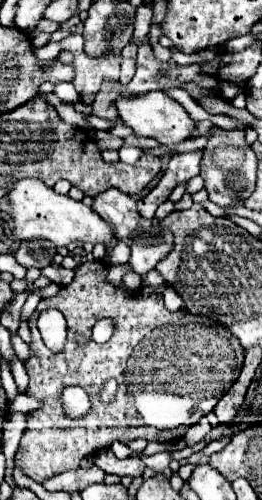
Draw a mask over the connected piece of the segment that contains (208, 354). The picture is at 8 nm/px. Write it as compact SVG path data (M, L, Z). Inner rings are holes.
M86 261L74 269L74 279L68 285L62 285L58 295L50 299L42 299L36 307L36 311L30 315L30 331L32 331L32 345L30 349L38 351L40 355L30 355L26 363L26 371L30 377L28 395L44 401L42 409L28 413L28 427L22 435L20 449L16 453L16 465L28 473L34 481L42 483L44 479L50 479L54 475L60 475L64 471L72 471L80 467L80 461L84 457L90 457L98 453L100 449L108 449L114 441L130 443L138 437L148 441L174 441L176 437L184 437L184 431L174 431L178 427L190 427L194 423L194 417L208 415L216 403L222 399L222 395L234 385L242 371L244 363L244 349L240 341L230 333L228 327L220 327L218 323L210 323L210 319L202 319L198 315L190 315L186 309L180 311L168 311L164 305L162 295L150 293L144 295L140 291L128 291L126 287L112 285L106 275L110 267L102 261ZM44 309L58 309L68 323L68 343L66 349L58 355L50 353L50 349L42 343L40 331L36 327L36 319ZM110 317L116 321L114 335L108 343L98 345L90 339L90 331L98 319ZM76 335L86 337L86 347L78 347ZM108 379L118 381L118 395L116 401L106 405L100 403L98 393L102 385ZM70 385L80 385L84 391L88 391L92 409L88 415L80 419L70 419L64 413L62 407L62 391Z

